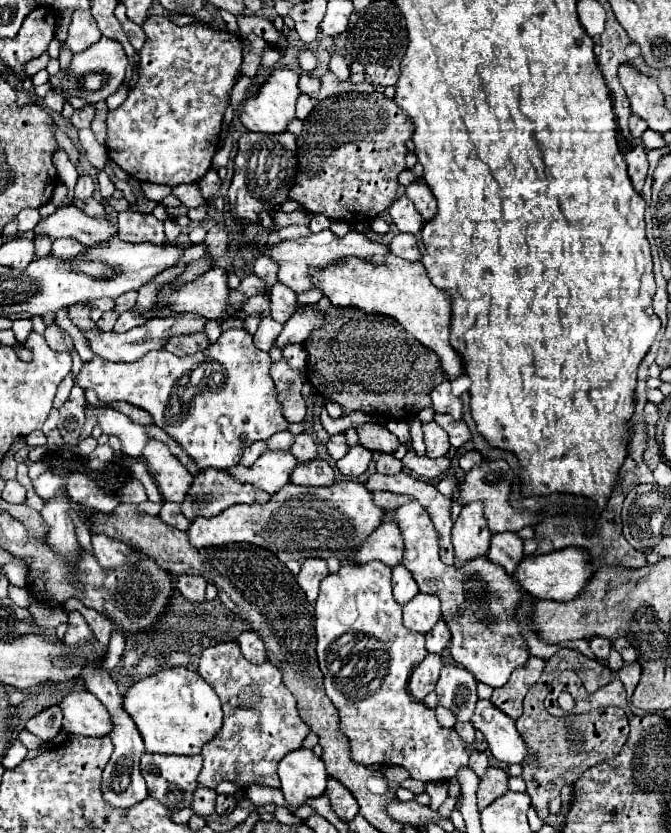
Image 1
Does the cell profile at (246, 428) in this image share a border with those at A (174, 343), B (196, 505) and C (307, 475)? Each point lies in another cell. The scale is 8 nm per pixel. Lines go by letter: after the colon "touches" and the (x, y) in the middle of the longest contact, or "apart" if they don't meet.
A: touches (185, 354)
B: touches (213, 468)
C: apart

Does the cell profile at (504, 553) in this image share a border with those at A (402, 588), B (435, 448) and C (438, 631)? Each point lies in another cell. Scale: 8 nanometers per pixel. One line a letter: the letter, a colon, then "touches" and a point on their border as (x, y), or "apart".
A: apart
B: apart
C: apart

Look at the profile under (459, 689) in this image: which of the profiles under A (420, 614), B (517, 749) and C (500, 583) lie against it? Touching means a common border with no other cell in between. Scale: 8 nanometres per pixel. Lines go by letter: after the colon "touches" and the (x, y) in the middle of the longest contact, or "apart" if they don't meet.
A: apart
B: touches (473, 710)
C: touches (468, 671)

